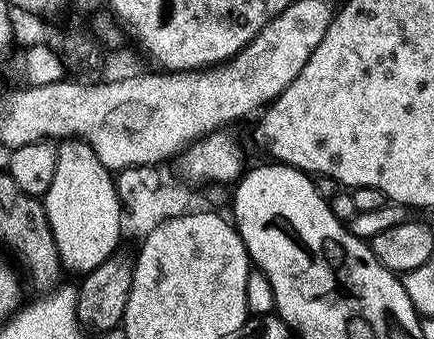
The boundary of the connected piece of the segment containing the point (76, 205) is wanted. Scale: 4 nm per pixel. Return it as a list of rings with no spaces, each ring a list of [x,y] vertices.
[[[68,139],[58,145],[56,175],[52,175],[52,187],[48,187],[44,204],[63,270],[85,275],[114,256],[119,248],[118,237],[123,236],[122,205],[111,170],[96,159],[86,142]]]

